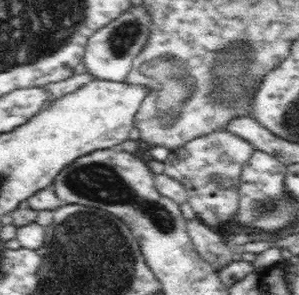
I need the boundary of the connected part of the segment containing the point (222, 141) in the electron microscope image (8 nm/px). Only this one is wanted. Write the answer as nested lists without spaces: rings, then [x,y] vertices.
[[[218,130],[170,151],[163,161],[163,173],[184,184],[188,195],[187,202],[194,213],[210,228],[217,229],[225,226],[237,213],[241,169],[254,150],[250,143],[236,134]]]

